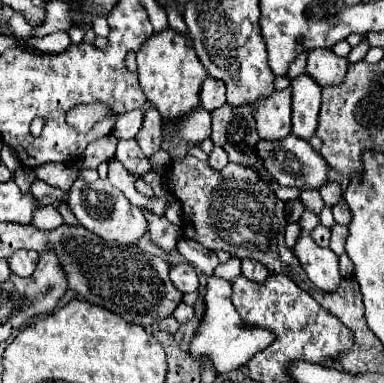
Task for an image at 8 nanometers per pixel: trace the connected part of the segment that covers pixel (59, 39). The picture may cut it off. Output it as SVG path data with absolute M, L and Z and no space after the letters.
M55 31L51 35L37 37L37 39L27 39L25 43L31 45L31 47L35 47L35 49L39 47L39 51L43 51L43 53L63 53L71 45L69 35L65 31Z

